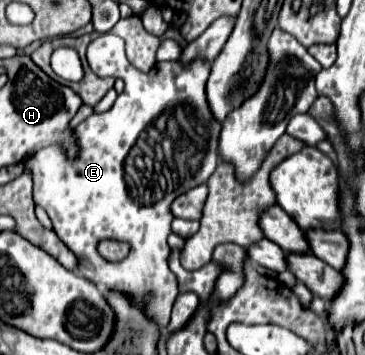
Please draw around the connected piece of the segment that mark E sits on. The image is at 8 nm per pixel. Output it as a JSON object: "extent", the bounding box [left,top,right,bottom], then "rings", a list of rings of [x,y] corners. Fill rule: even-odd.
{"extent":[25,33,221,333],"rings":[[[105,33],[89,43],[87,63],[99,77],[121,77],[125,81],[125,91],[109,111],[95,113],[75,127],[81,145],[81,155],[75,161],[67,161],[65,153],[57,145],[51,145],[37,151],[25,163],[25,169],[33,175],[33,199],[51,217],[59,239],[75,251],[79,259],[77,273],[93,281],[103,293],[119,291],[129,297],[129,301],[159,325],[161,333],[165,333],[173,301],[179,295],[177,277],[167,265],[171,253],[167,237],[173,221],[169,205],[181,193],[207,183],[217,169],[221,123],[213,121],[213,113],[209,113],[209,103],[205,101],[205,81],[209,79],[211,61],[205,61],[203,57],[195,57],[189,63],[161,61],[155,63],[149,73],[143,73],[127,61],[123,41],[115,41],[113,33]],[[102,239],[127,241],[131,251],[123,261],[105,261],[97,253],[97,241]]]}

